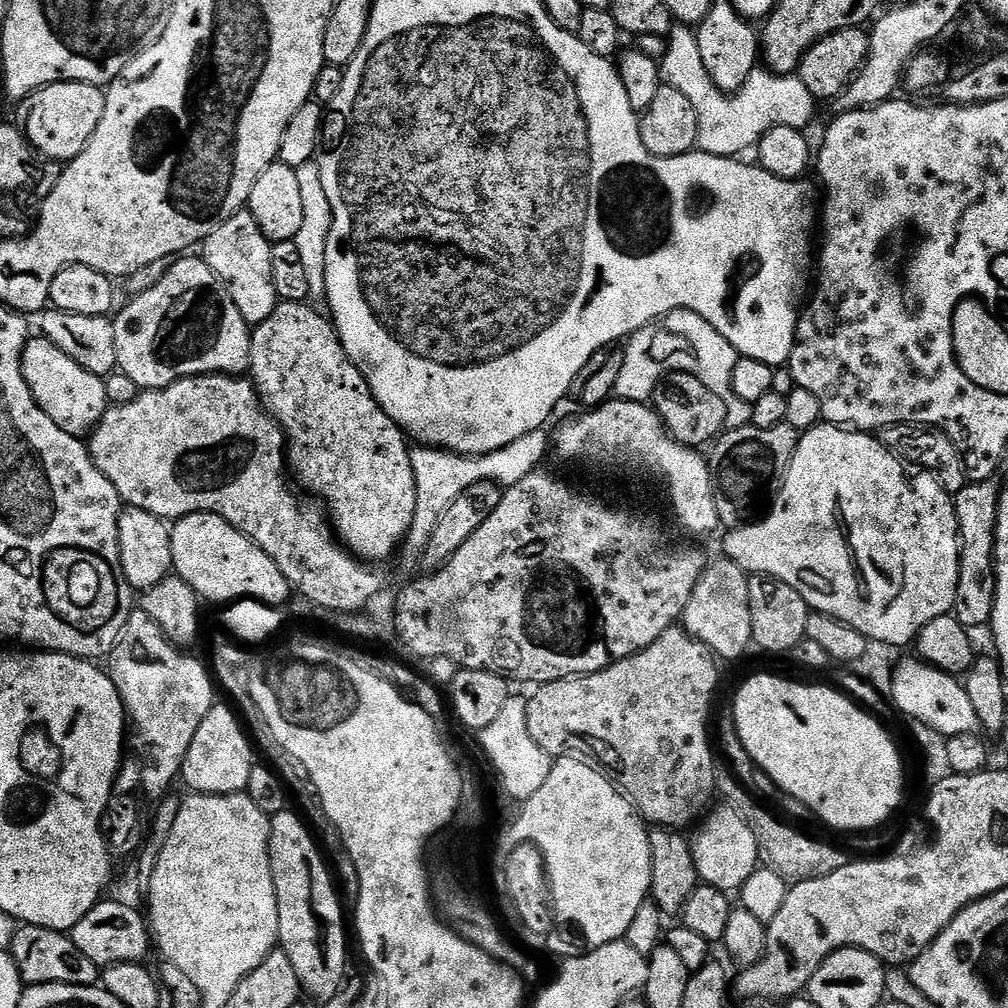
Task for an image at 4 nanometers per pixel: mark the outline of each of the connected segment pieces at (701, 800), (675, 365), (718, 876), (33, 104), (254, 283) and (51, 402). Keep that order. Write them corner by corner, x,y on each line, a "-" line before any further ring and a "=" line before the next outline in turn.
670,627
653,644
646,646
646,650
615,661
600,672
539,685
528,700
526,722
530,738
553,758
576,754
581,751
579,748
600,744
599,767
619,785
649,825
688,830
684,828
697,819
696,824
709,811
708,803
718,792
718,761
712,757
712,744
708,741
708,711
720,684
719,666
717,657
705,644
685,632
683,627
=
683,310
671,312
632,333
627,344
628,349
622,352
622,374
618,374
616,383
615,395
619,399
651,401
660,387
660,381
668,373
685,372
698,378
706,390
714,390
714,394
725,399
727,416
724,427
727,431
751,425
752,405
745,400
736,400
732,389
734,366
738,359
736,348
730,346
730,342
726,342
726,338
722,338
722,334
718,334
718,330
714,330
706,318
=
721,805
707,815
696,838
693,837
693,856
701,881
730,894
742,889
750,874
756,872
760,864
760,851
756,832
744,816
732,805
=
63,80
60,84
45,84
44,87
31,93
26,101
28,117
22,123
22,131
29,144
37,153
48,160
67,162
78,154
90,142
98,122
102,122
104,113
103,87
95,84
81,84
78,80
=
241,210
230,219
224,220
214,234
210,234
202,242
202,259
208,263
210,270
228,288
230,298
234,298
234,306
242,314
249,326
266,322
270,314
274,314
278,297
274,290
274,274
270,270
270,254
272,244
262,234
256,219
251,212
=
47,338
29,339
22,354
22,372
38,406
66,434
81,438
91,437
110,407
106,386
101,377
90,374
70,354
58,350

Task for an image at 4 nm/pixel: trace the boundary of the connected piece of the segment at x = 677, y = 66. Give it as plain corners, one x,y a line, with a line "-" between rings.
688,26
673,27
658,63
661,81
680,91
694,105
694,114
698,114
696,143
699,151
706,154
736,158
741,155
739,152
751,153
774,126
807,129
818,108
818,102
796,74
777,76
775,72
757,70
746,78
743,88
731,94
714,86
710,74
706,74
706,65
702,63
696,33

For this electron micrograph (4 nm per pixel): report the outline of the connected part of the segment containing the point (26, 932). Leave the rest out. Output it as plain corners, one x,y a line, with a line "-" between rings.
33,924
17,927
11,946
12,961
18,966
21,981
33,984
73,984
83,988
99,985
102,980
101,965
90,962
78,946
74,946
71,935
55,932
49,928
39,928

